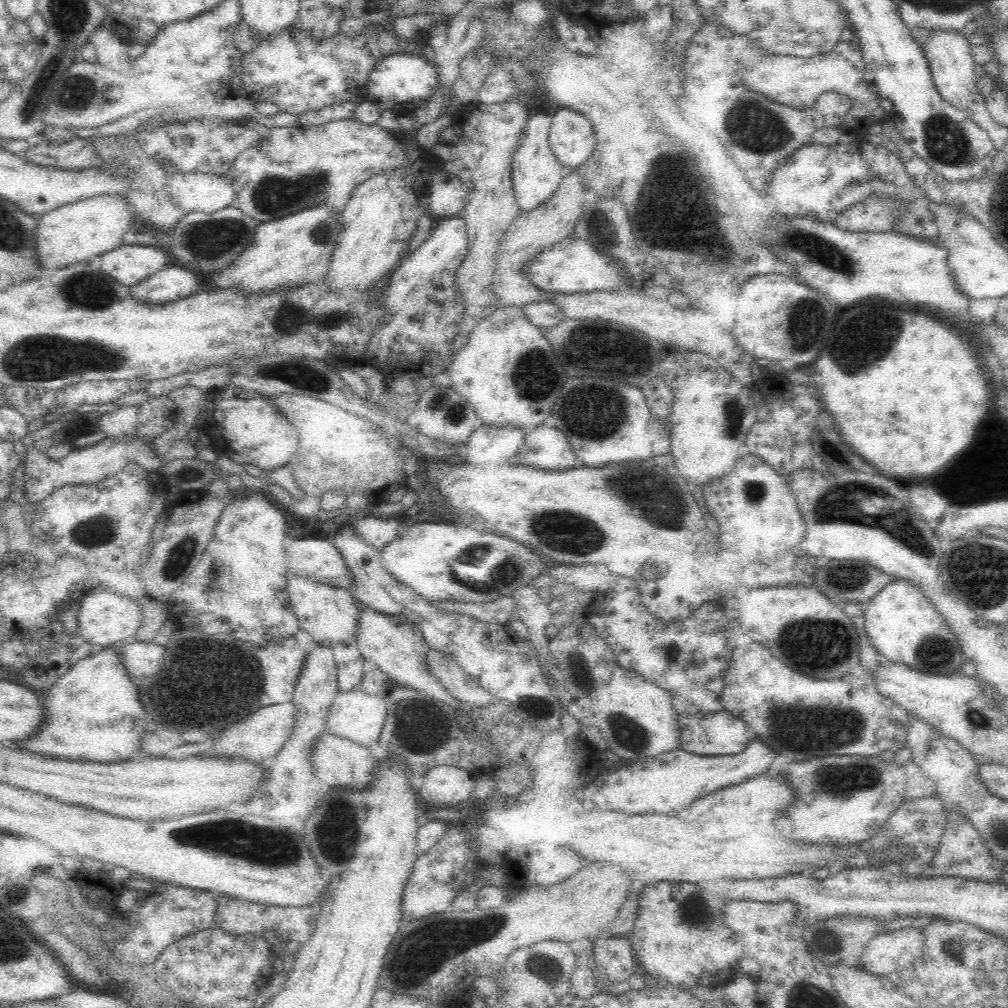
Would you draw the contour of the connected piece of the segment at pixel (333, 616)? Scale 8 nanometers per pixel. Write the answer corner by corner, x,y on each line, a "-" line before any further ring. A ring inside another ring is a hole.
286,572
285,578
288,598
303,636
314,645
353,647
356,624
360,620
360,602
356,600
354,592
310,580
308,577
296,576
294,572

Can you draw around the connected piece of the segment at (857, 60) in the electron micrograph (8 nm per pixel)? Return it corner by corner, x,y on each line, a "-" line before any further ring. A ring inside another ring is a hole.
850,38
843,39
830,54
812,56
812,58
794,58
794,56
766,56
766,62
760,64
748,76
740,76
746,86
756,92
762,92
770,100
798,109
809,109
815,105
817,96
827,92
846,95
852,102
862,102
866,96
880,100
870,90
858,90
864,82
864,62
858,43

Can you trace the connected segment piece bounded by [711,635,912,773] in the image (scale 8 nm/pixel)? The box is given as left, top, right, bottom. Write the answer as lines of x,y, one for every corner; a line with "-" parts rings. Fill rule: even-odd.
741,635
734,643
730,661
726,665
720,667
717,671
720,675
722,675
722,678
725,682
725,688
723,689
723,694
711,702
718,703
718,706
721,706
721,708
723,708
725,711
731,713
734,717
741,719
746,724
748,734
751,736
752,740
758,738
773,748
773,752
776,752
777,756
772,763
772,766
769,768
769,772
778,773
779,770
785,769
786,766
790,765
791,762
794,761
808,760
808,758
818,758
828,755
862,757
877,757
880,755
884,757
904,756
906,732
908,732
908,725
912,718
900,706
892,702
892,700
888,700
888,698
884,698
884,696
878,694
878,690
876,690
874,681
860,671
850,672
848,675
842,676
840,679
816,680
810,676
802,674
796,669
790,668
790,666
784,664
782,660
776,658
764,645
749,641
743,635

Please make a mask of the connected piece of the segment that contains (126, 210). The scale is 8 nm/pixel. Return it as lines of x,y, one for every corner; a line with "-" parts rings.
96,196
48,212
36,224
36,254
40,268
60,269
97,260
104,252
123,245
122,236
135,225
132,220
130,206
120,196

